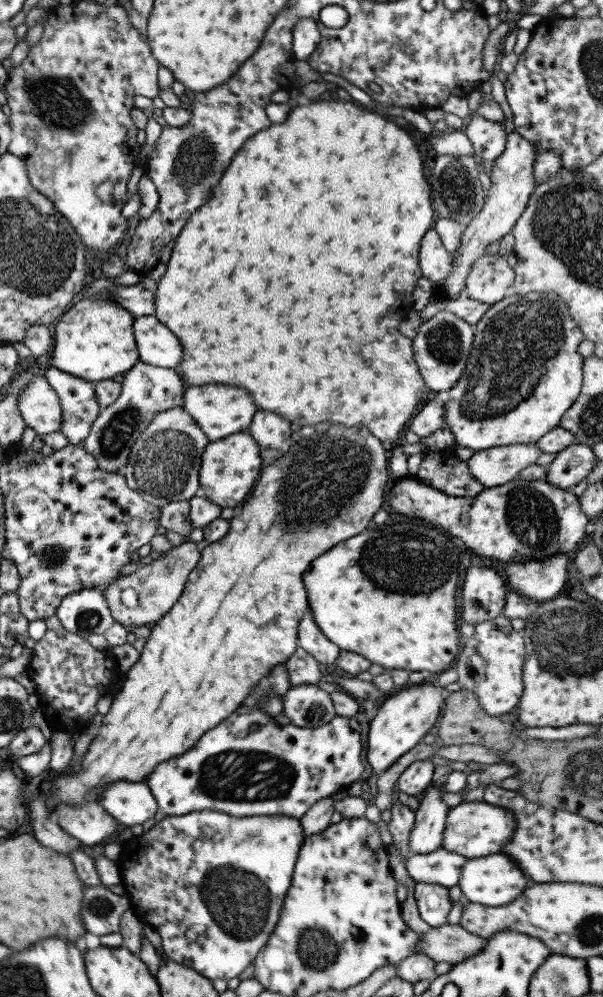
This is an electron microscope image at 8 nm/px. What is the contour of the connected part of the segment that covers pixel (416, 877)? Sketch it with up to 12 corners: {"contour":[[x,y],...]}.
{"contour":[[437,848],[406,858],[415,883],[459,884],[465,856]]}

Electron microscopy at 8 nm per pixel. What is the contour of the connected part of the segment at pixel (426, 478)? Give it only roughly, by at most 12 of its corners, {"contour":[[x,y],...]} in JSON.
{"contour":[[452,449],[424,455],[416,477],[455,497],[485,489]]}

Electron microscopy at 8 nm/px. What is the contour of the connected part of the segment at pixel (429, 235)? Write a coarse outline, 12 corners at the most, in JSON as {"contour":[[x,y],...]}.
{"contour":[[436,229],[422,239],[421,274],[440,287],[452,260]]}

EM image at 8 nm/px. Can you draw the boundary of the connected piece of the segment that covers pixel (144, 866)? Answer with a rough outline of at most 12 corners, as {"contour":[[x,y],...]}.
{"contour":[[166,816],[120,858],[163,954],[236,978],[276,928],[290,816]]}

